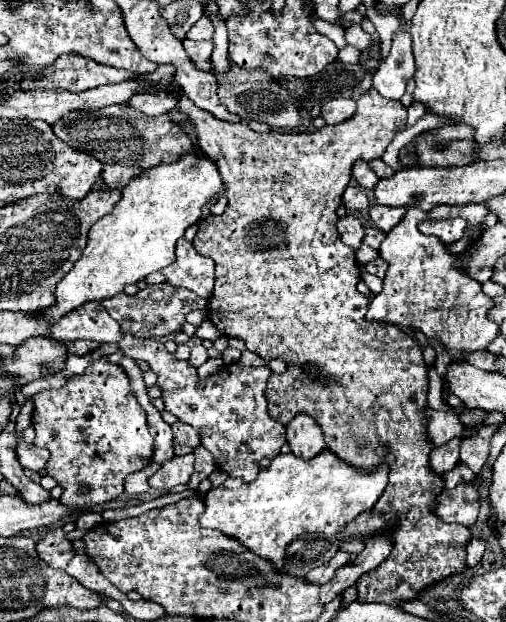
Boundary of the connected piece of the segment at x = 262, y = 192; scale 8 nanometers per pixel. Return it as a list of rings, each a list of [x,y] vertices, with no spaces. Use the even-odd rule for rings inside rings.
[[[175,82],[161,84],[161,88],[147,88],[145,92],[155,90],[167,90],[177,96],[177,110],[189,116],[197,134],[197,146],[217,162],[223,182],[229,188],[229,204],[225,212],[221,216],[209,214],[199,222],[193,246],[199,254],[213,258],[217,264],[215,290],[207,302],[207,318],[225,336],[243,338],[245,346],[265,362],[281,358],[287,364],[285,374],[271,374],[267,382],[271,416],[281,424],[289,424],[299,412],[313,416],[323,428],[327,448],[359,468],[379,464],[385,452],[395,454],[385,496],[383,500],[377,500],[373,520],[353,520],[345,532],[341,532],[341,540],[349,540],[355,534],[371,536],[383,528],[393,528],[393,550],[389,558],[375,570],[365,572],[355,584],[359,600],[385,604],[411,600],[425,586],[453,572],[465,570],[465,542],[471,540],[471,532],[461,524],[447,524],[431,514],[431,506],[443,490],[443,476],[433,474],[427,466],[433,446],[425,434],[425,416],[419,412],[427,408],[429,388],[421,346],[417,346],[411,334],[397,326],[365,320],[367,298],[355,288],[361,276],[361,266],[357,264],[353,248],[343,244],[335,230],[335,210],[341,204],[341,192],[349,184],[353,162],[361,158],[381,158],[395,134],[407,128],[407,108],[399,100],[385,100],[375,88],[369,88],[369,92],[359,96],[357,112],[347,122],[303,134],[259,134],[243,122],[223,122],[213,114],[203,112]]]

